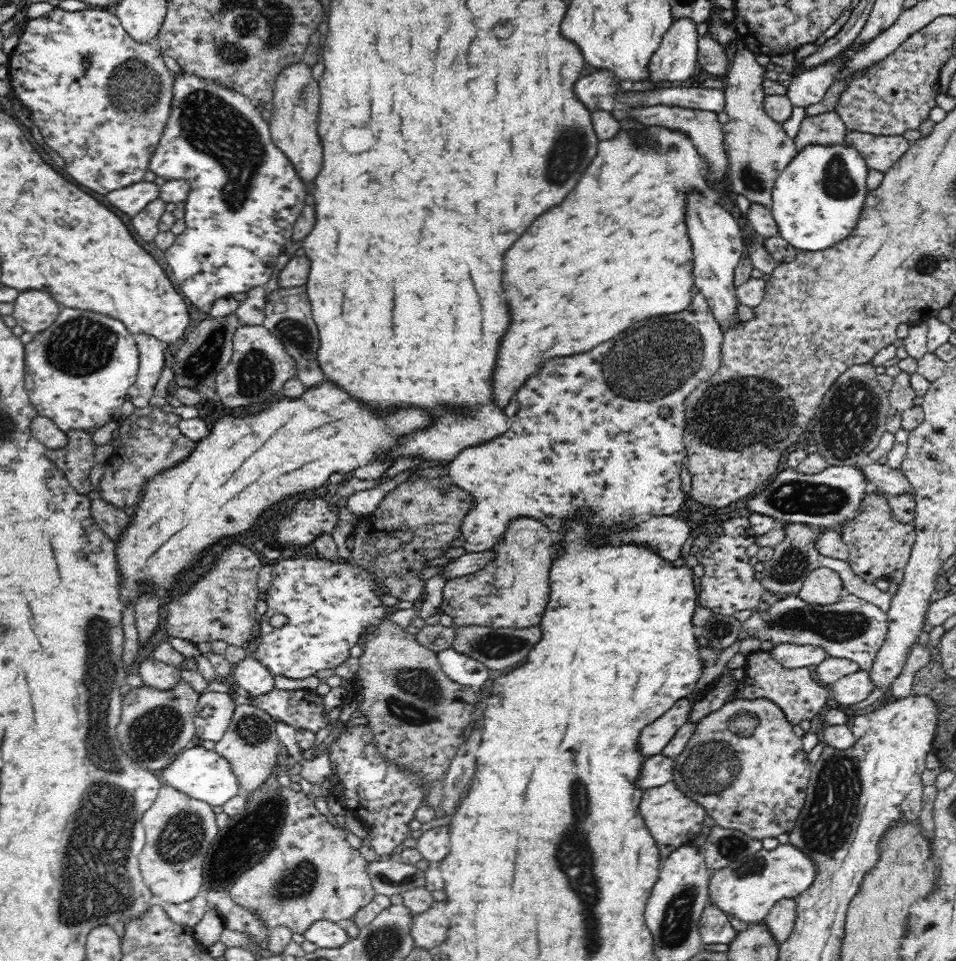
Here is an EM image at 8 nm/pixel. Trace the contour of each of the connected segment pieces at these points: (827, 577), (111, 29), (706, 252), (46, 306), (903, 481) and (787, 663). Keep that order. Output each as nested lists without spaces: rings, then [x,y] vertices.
[[[830,568],[812,570],[797,594],[806,603],[826,606],[841,599],[844,585],[840,576]]]
[[[55,7],[48,14],[29,20],[25,24],[24,31],[20,36],[20,42],[16,49],[9,54],[7,65],[9,71],[9,82],[11,93],[20,103],[26,107],[26,111],[31,114],[30,121],[35,124],[44,140],[45,144],[50,146],[56,154],[59,154],[66,163],[67,173],[75,181],[88,187],[90,190],[100,194],[108,194],[113,190],[130,186],[135,182],[142,181],[144,175],[149,170],[150,158],[154,156],[154,150],[162,138],[162,130],[166,126],[166,120],[170,118],[171,105],[174,97],[172,90],[174,86],[173,73],[166,67],[162,54],[160,54],[155,43],[140,44],[134,38],[131,38],[125,32],[120,19],[115,15],[112,9],[107,8],[86,8],[75,12],[66,11],[60,7]]]
[[[690,192],[686,198],[686,226],[693,248],[694,288],[706,297],[716,321],[724,328],[735,327],[740,320],[736,319],[737,287],[734,284],[734,269],[742,258],[743,233],[739,223],[732,214],[718,202],[714,202],[700,192]]]
[[[42,290],[20,291],[13,304],[12,316],[25,332],[38,333],[46,330],[61,312],[60,305],[54,298]]]
[[[864,461],[858,467],[862,469],[869,486],[882,490],[888,496],[898,496],[898,494],[914,495],[914,489],[901,469],[871,461]]]
[[[788,643],[774,646],[770,651],[770,656],[786,668],[816,666],[822,660],[830,658],[822,647],[810,645],[798,646]]]

